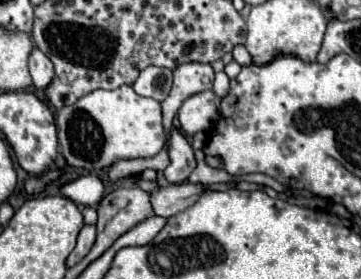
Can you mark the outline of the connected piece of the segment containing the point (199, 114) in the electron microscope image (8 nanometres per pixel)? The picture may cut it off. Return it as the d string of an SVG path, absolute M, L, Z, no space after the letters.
M213 91L191 95L181 105L177 119L185 137L193 137L199 131L207 131L217 119L217 95Z

